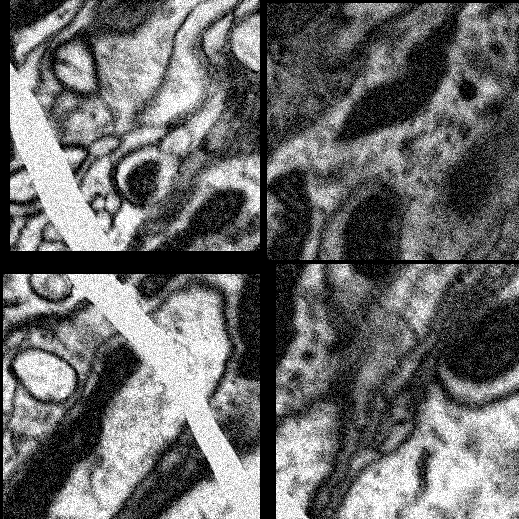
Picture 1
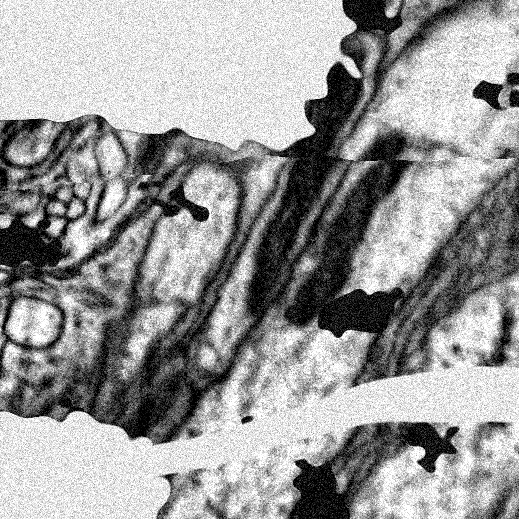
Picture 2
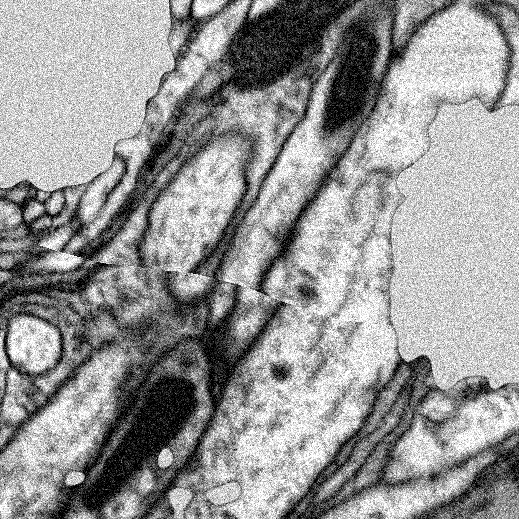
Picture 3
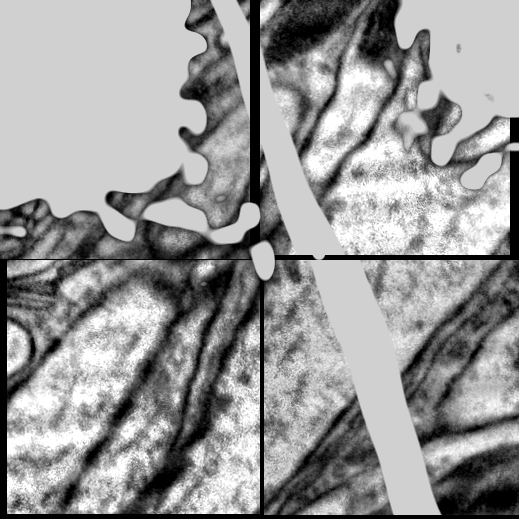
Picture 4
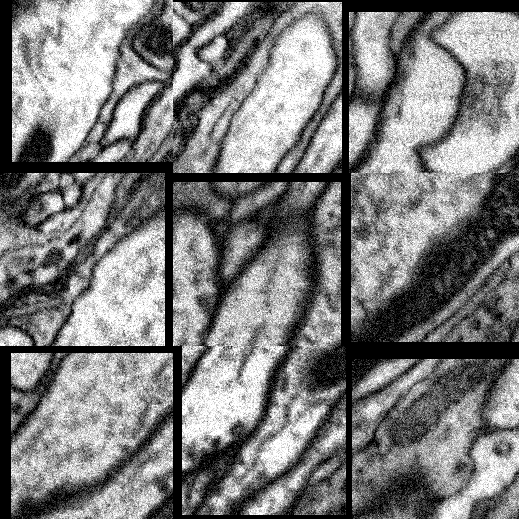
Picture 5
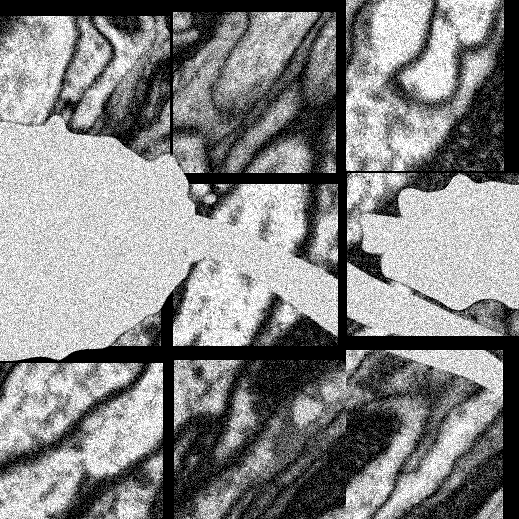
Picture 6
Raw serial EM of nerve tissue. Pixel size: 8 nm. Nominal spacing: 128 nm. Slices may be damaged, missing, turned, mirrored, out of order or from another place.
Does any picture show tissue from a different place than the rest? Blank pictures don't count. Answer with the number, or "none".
none

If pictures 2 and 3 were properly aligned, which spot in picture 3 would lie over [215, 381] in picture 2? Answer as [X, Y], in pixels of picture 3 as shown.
[221, 401]

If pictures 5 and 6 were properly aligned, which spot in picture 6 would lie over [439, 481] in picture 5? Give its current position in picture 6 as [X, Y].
[384, 451]

